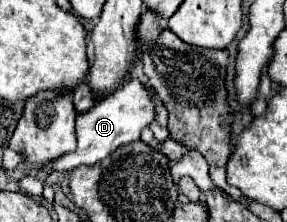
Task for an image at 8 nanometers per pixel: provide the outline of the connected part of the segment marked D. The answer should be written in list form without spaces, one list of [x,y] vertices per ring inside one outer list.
[[[133,78],[125,82],[117,94],[111,94],[109,98],[95,104],[91,110],[77,116],[77,150],[73,154],[67,154],[65,158],[59,158],[57,162],[51,162],[45,166],[45,170],[73,170],[81,164],[95,164],[107,158],[117,146],[127,142],[137,142],[143,128],[149,128],[155,120],[155,102],[151,96],[149,86],[145,86],[139,78]]]

